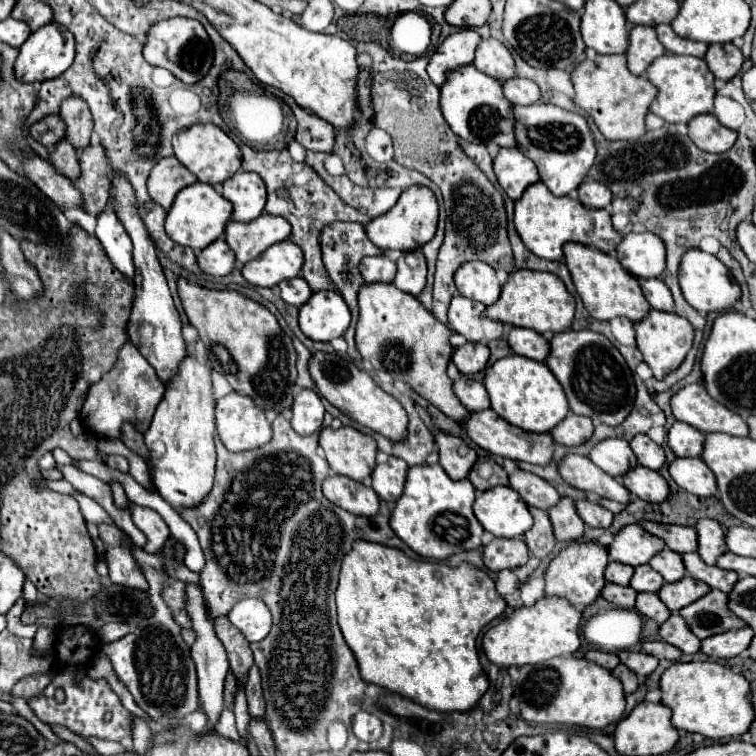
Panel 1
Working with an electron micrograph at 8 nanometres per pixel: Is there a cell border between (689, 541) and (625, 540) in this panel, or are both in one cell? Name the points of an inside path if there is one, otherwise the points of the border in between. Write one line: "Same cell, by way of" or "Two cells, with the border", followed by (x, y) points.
Two cells, with the border (640, 524), (648, 533), (663, 539), (667, 546)

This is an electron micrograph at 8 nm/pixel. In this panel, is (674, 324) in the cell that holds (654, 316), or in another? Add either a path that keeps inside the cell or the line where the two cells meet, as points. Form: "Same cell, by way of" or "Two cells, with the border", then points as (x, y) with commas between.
Same cell, by way of (664, 321)

